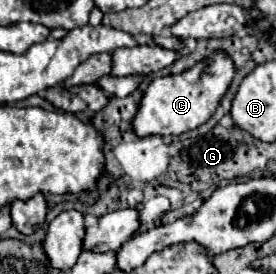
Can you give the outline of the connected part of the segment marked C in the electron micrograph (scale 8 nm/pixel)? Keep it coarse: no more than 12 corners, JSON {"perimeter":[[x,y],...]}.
{"perimeter":[[214,52],[150,82],[134,116],[138,136],[202,126],[234,78]]}

